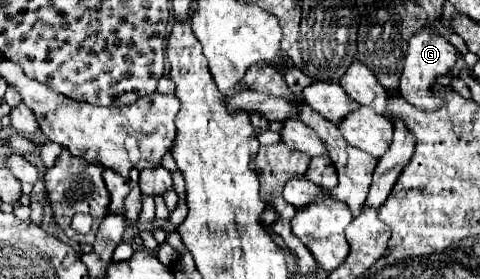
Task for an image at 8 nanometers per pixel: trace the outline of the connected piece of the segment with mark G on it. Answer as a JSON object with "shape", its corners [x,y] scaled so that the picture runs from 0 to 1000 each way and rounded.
{"shape":[[[885,97],[877,111],[869,111],[856,147],[852,147],[852,176],[848,176],[848,204],[844,204],[844,247],[835,269],[835,297],[831,297],[831,333],[835,348],[856,369],[869,391],[881,398],[906,398],[919,391],[923,355],[910,348],[902,333],[902,312],[910,305],[910,276],[915,269],[931,269],[944,233],[952,219],[952,183],[948,168],[919,125],[915,104],[906,97]]]}

